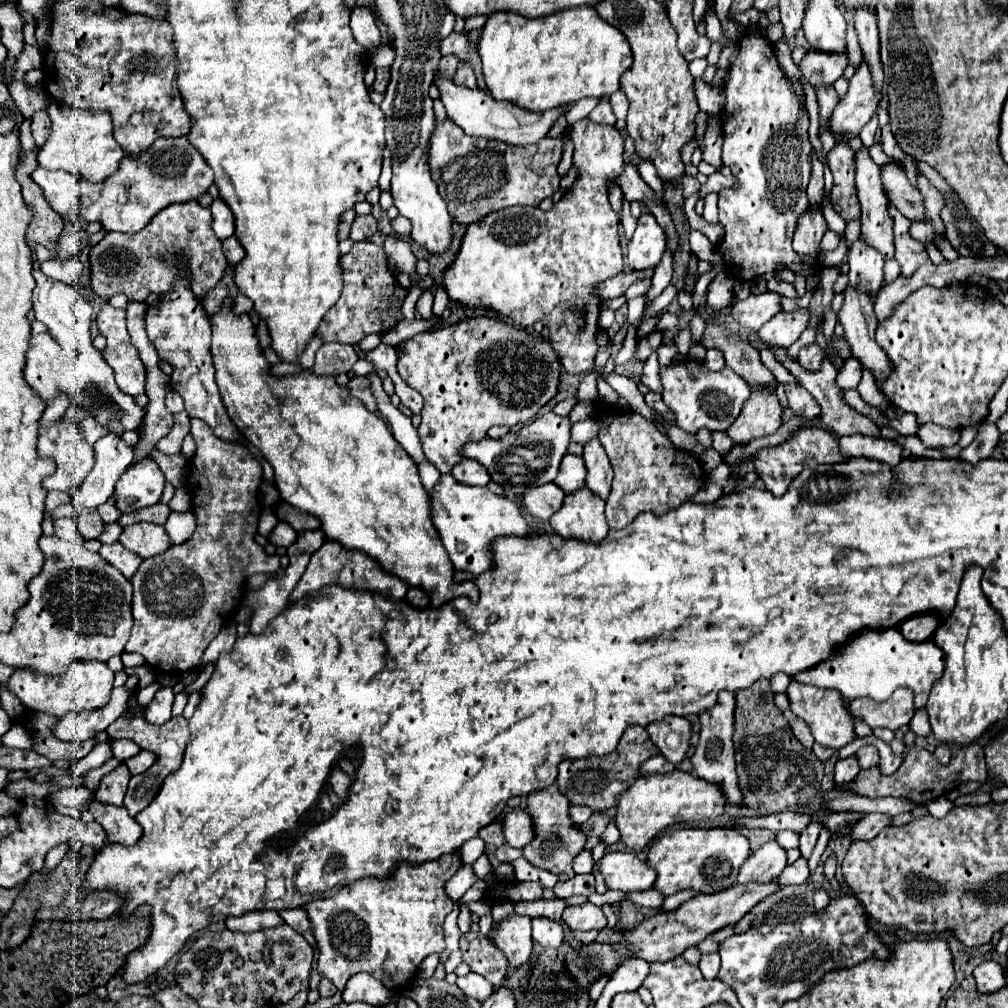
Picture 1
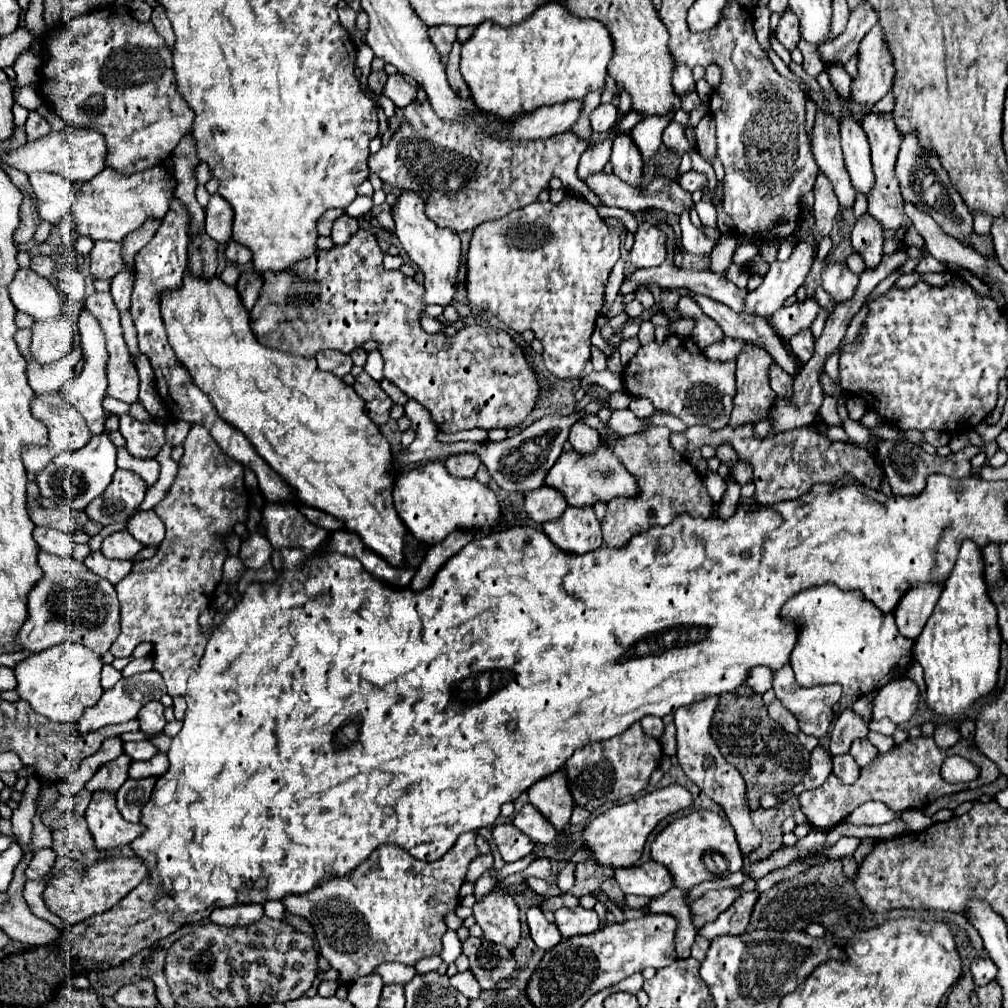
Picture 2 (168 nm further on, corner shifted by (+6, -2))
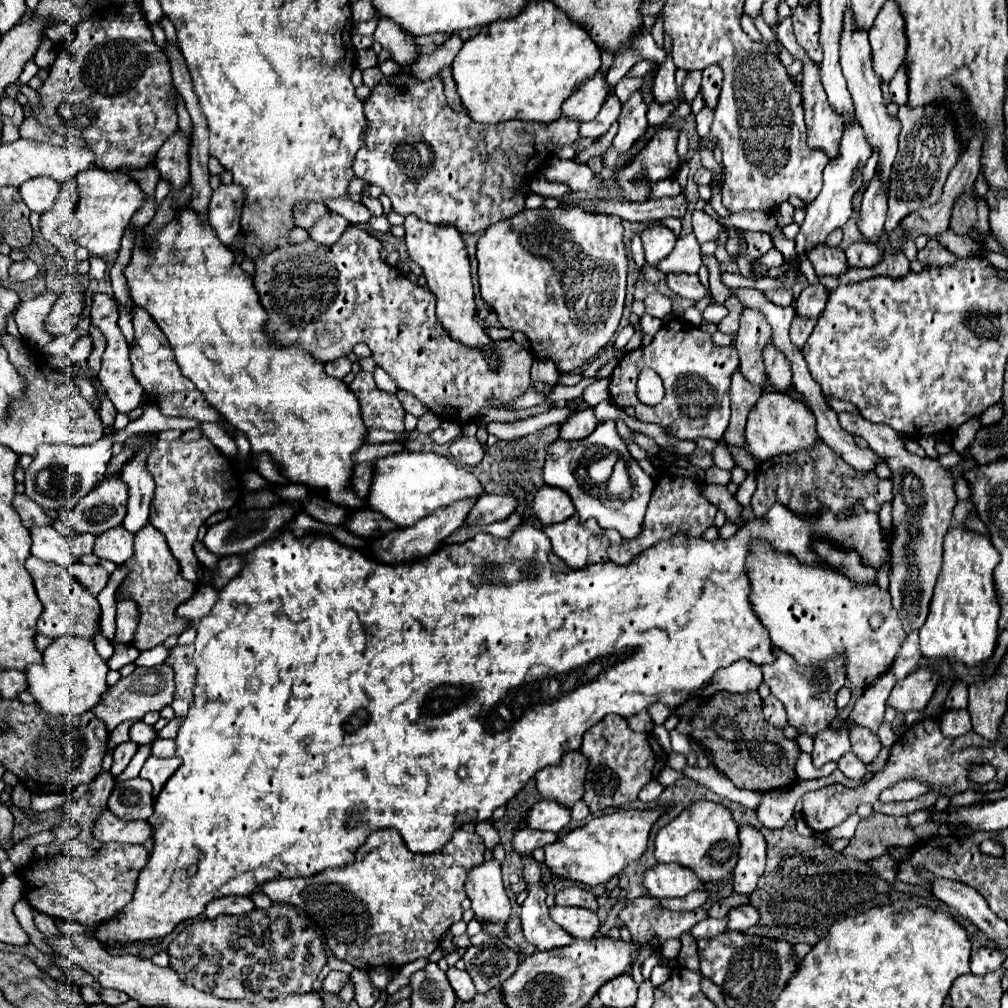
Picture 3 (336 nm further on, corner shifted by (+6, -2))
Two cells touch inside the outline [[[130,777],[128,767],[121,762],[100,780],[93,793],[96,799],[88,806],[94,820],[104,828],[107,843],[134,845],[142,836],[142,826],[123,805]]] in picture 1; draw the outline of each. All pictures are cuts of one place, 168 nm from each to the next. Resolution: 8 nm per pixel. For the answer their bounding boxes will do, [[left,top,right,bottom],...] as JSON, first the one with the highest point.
[[93,762,130,806],[87,799,143,845]]

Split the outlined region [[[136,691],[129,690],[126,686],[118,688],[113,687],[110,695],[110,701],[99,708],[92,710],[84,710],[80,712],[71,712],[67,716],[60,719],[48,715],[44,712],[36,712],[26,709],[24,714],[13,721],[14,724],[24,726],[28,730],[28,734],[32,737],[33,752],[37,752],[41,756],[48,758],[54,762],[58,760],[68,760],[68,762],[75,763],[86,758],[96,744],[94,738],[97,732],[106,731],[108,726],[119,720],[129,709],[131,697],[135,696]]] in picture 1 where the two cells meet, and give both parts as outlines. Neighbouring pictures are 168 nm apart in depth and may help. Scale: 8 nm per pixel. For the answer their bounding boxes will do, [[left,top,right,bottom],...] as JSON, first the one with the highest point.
[[54,686,136,742],[13,709,96,763]]

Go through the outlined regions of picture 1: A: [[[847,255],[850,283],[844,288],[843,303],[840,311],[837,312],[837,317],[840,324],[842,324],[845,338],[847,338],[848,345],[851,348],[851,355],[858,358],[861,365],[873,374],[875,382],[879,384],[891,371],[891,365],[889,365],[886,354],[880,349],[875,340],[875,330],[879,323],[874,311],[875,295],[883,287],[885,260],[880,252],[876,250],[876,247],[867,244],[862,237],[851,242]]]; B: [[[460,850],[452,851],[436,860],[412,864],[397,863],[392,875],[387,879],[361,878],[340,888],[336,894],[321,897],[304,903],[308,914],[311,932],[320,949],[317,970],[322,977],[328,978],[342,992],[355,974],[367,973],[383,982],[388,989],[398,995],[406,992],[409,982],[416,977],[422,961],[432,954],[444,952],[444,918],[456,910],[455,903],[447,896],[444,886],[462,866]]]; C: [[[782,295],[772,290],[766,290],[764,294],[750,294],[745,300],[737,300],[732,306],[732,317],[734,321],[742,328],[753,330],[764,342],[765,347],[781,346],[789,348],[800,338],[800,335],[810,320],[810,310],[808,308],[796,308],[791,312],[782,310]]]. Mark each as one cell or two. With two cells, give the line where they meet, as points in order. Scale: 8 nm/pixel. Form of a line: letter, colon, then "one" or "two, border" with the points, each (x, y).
A: two, border (850, 282), (856, 288), (874, 295)
B: one
C: two, border (782, 310), (778, 311), (766, 322), (757, 333)

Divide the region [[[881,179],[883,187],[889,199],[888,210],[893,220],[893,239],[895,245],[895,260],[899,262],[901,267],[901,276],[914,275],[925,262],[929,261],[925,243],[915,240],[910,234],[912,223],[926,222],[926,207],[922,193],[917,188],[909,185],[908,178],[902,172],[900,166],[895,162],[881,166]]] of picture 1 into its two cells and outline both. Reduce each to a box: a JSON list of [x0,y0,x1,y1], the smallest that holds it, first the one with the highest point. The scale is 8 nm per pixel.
[[881,162,926,223],[888,202,929,276]]

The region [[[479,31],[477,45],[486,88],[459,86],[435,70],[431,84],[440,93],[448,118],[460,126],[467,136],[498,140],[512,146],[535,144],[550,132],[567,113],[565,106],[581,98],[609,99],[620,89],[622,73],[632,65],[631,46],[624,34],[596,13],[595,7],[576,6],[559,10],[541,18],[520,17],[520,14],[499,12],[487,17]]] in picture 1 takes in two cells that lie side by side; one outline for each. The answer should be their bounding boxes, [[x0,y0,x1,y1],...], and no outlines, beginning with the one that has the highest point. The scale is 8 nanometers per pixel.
[[477,6,632,112],[431,70,567,146]]

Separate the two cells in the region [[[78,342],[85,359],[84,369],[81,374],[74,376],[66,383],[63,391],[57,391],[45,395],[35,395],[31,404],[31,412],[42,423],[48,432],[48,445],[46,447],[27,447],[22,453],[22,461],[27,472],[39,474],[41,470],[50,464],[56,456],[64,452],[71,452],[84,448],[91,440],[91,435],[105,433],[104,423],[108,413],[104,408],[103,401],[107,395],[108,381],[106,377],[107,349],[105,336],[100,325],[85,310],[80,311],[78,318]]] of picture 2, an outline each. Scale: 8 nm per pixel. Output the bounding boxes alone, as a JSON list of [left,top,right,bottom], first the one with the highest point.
[[63,310,108,435],[22,391,91,474]]

